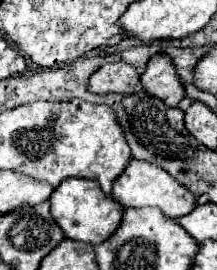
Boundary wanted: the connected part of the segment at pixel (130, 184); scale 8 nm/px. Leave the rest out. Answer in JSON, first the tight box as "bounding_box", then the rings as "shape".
{"bounding_box":[112,158,196,220],"shape":[[[134,158],[126,166],[126,170],[118,176],[118,180],[114,180],[112,198],[126,208],[156,206],[162,210],[164,216],[174,218],[174,220],[190,214],[194,210],[194,200],[196,200],[196,196],[188,188],[184,188],[178,180],[174,180],[166,170],[162,170],[150,162],[144,162],[144,160],[134,160]]]}

